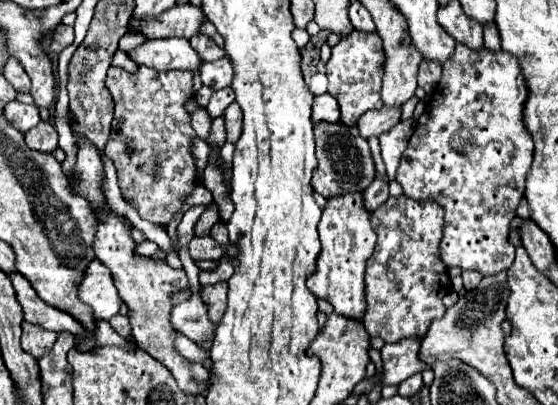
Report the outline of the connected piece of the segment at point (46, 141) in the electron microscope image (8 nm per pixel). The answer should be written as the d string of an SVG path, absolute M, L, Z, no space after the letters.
M39 122L25 134L25 142L37 152L53 152L57 148L57 130L49 122Z

